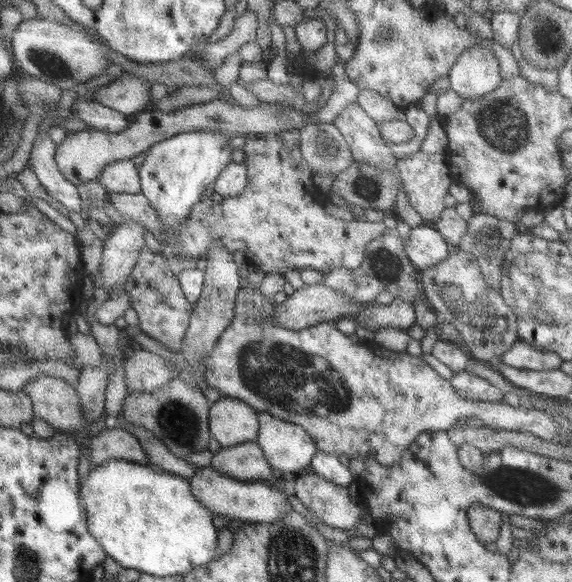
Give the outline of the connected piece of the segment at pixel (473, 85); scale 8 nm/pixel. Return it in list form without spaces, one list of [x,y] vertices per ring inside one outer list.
[[[469,47],[450,70],[450,88],[469,101],[494,92],[504,81],[499,63],[489,47]]]

